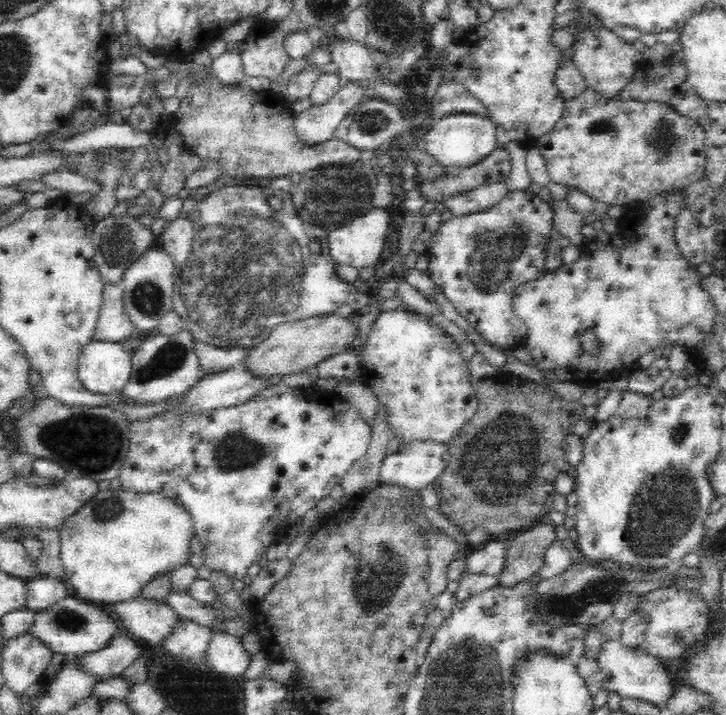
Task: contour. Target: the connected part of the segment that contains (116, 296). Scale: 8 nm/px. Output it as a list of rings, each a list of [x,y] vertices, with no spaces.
[[[103,282],[102,304],[98,312],[96,328],[93,332],[93,341],[96,342],[123,342],[134,330],[128,317],[122,309],[122,289],[115,283]]]

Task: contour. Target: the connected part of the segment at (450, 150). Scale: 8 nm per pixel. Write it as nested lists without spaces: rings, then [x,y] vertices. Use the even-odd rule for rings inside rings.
[[[450,112],[434,118],[430,128],[424,132],[420,141],[427,154],[434,156],[443,166],[467,166],[480,161],[496,148],[494,145],[494,123],[488,116],[470,112]]]

